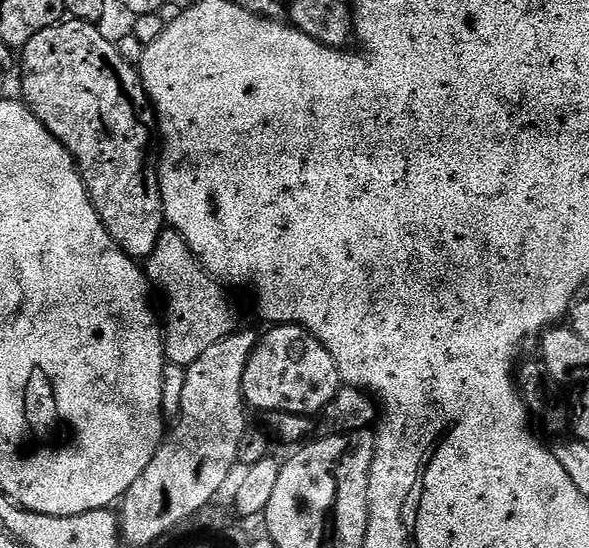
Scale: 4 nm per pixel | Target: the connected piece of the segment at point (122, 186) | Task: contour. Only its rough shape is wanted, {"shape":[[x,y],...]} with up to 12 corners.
{"shape":[[89,21],[20,50],[21,100],[69,151],[108,235],[167,224],[156,114]]}

